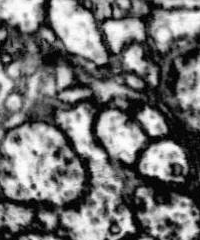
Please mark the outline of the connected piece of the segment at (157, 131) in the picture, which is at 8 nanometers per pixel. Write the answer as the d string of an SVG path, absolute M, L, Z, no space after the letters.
M139 104L133 108L133 118L143 126L145 134L155 140L155 138L165 138L171 134L169 122L167 118L161 114L161 110L157 110L155 106L149 104Z

